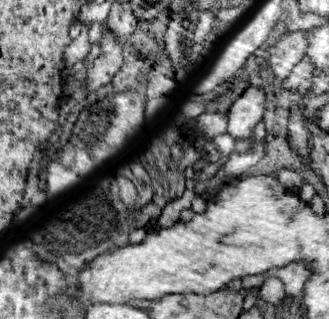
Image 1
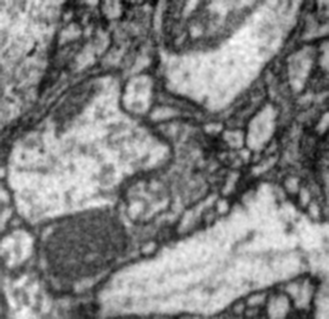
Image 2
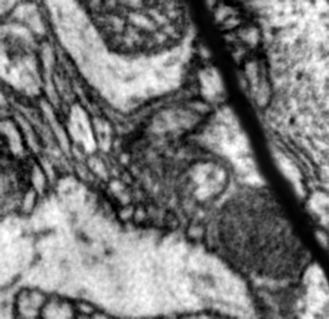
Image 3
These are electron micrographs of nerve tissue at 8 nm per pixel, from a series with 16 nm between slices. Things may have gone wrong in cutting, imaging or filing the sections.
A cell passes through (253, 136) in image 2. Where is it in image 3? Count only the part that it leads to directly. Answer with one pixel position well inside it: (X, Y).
(77, 125)

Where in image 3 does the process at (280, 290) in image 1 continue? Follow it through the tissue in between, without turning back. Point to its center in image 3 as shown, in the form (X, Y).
(57, 315)

